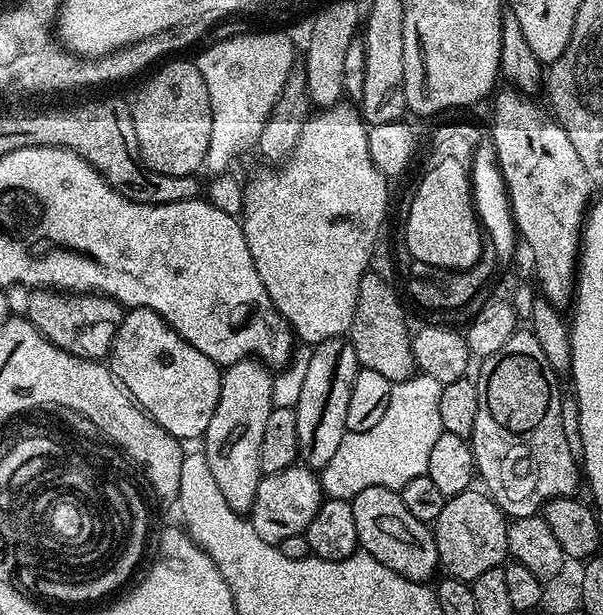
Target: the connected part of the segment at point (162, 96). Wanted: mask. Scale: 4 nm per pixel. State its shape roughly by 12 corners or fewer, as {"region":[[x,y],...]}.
{"region":[[172,58],[131,101],[146,167],[196,176],[210,150],[210,94]]}

